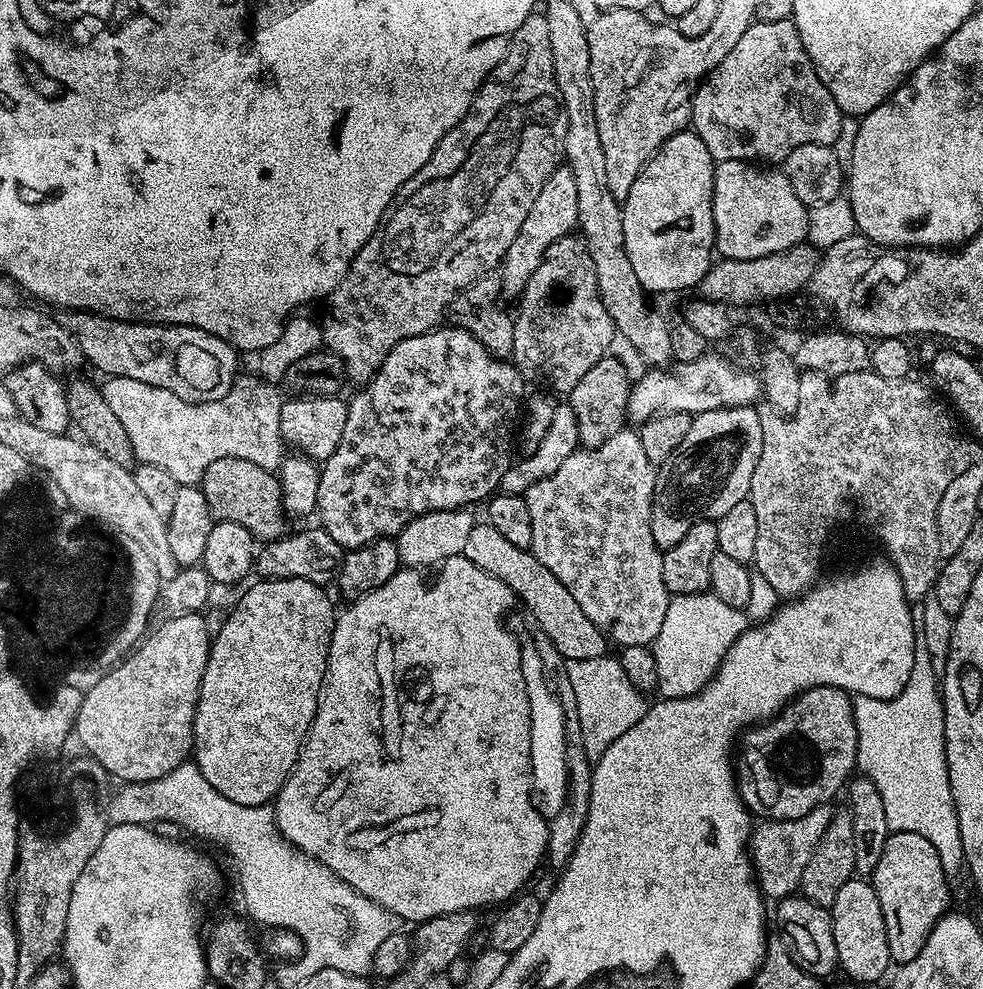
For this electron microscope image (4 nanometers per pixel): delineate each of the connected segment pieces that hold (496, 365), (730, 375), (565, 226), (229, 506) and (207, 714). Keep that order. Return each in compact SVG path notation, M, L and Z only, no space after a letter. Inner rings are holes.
M441 326L433 328L430 332L423 332L414 338L406 338L398 342L386 354L380 369L372 375L371 380L363 385L364 388L353 400L347 401L348 413L346 414L346 426L342 430L342 438L338 441L338 450L330 454L328 460L323 461L320 468L320 481L318 482L318 494L316 495L316 512L320 520L319 527L334 538L344 549L357 548L363 544L369 544L381 538L395 538L401 530L412 521L413 516L421 516L424 512L437 512L442 509L454 509L472 506L472 503L485 501L491 497L499 487L502 474L511 467L510 444L512 442L512 424L522 410L522 401L525 399L526 381L516 365L508 360L499 360L491 356L466 330L455 326Z
M705 354L689 364L677 363L671 370L648 370L640 381L637 379L628 399L628 420L641 425L660 412L695 414L719 408L746 408L755 405L761 396L762 380L756 372L736 368L718 354Z
M562 164L543 183L541 193L535 198L534 205L530 208L529 213L526 214L526 219L522 222L521 229L518 230L517 237L514 238L504 255L504 259L501 260L500 277L507 297L516 298L524 292L531 275L541 265L546 250L558 238L571 235L575 231L577 216L578 189L575 186L574 174L566 164Z
M218 458L218 462L210 462L210 466L206 466L206 474L198 487L202 494L206 494L206 504L216 520L238 522L238 526L246 526L252 537L260 542L285 535L286 513L276 472L262 470L262 466L246 462L246 458Z
M260 578L257 581L257 584L249 583L247 585L249 588L245 590L244 597L237 602L236 609L227 613L222 626L222 634L211 637L208 661L206 662L206 670L202 674L202 686L200 687L200 697L196 703L196 717L192 731L194 762L198 766L202 778L206 778L206 782L210 782L210 786L214 786L214 790L218 790L218 794L226 794L226 798L230 798L230 802L238 802L242 806L258 806L275 801L276 797L280 795L280 789L284 787L286 778L292 772L293 766L296 765L296 760L300 756L300 747L308 738L312 719L320 704L332 631L338 615L337 609L332 609L331 598L324 593L327 591L314 582L306 582L302 578L286 578L285 580Z

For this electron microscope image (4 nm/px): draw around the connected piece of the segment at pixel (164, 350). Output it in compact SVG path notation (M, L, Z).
M72 310L65 316L68 317L63 317L62 323L80 348L81 357L104 372L105 377L138 378L138 382L146 382L146 386L162 386L162 390L170 390L178 394L178 398L195 404L222 398L236 381L237 349L214 334L206 334L206 330L181 324L135 324L129 320L111 320L108 316L99 316L97 312Z

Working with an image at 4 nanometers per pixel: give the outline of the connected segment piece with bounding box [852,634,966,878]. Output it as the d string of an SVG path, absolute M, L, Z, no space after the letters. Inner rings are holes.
M924 634L917 635L914 650L914 670L910 670L910 679L902 686L902 694L893 700L856 696L852 702L854 720L858 730L858 754L856 762L859 771L869 776L878 786L882 797L882 806L886 810L889 833L909 832L922 834L930 841L930 846L938 850L942 858L944 873L950 878L964 876L966 865L962 850L962 834L958 830L958 814L954 806L954 794L950 794L950 774L946 766L946 746L944 745L944 697L942 684L938 679L938 668L932 665L932 652L928 649L928 640ZM876 728L888 728L888 733L876 732Z

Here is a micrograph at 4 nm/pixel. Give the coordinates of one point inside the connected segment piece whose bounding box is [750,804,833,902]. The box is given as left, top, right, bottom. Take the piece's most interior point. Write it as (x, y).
(779, 849)

